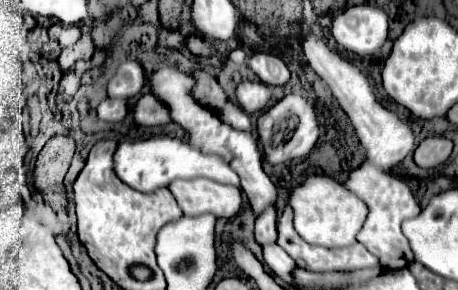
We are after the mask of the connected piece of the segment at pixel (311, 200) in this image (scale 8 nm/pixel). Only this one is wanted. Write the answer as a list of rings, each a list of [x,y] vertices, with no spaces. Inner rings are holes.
[[[311,174],[303,184],[291,186],[287,196],[289,206],[295,214],[295,230],[297,234],[309,242],[325,248],[343,248],[355,244],[355,236],[363,228],[367,220],[367,204],[349,192],[341,182],[325,174]]]

